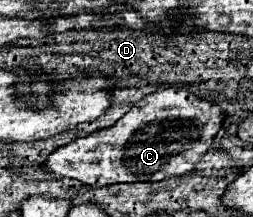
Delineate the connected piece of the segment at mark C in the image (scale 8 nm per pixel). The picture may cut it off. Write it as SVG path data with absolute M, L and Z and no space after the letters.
M158 90L136 102L114 126L60 146L40 168L56 178L74 178L92 188L114 182L158 182L170 176L184 176L208 152L222 120L222 110L210 100L200 100L188 90Z

